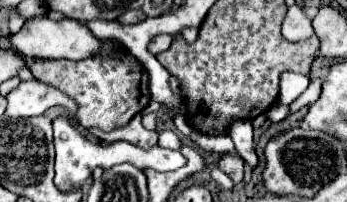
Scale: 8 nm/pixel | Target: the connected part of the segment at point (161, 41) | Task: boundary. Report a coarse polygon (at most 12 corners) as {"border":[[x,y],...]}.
{"border":[[157,35],[149,51],[159,55],[171,47],[171,35]]}

